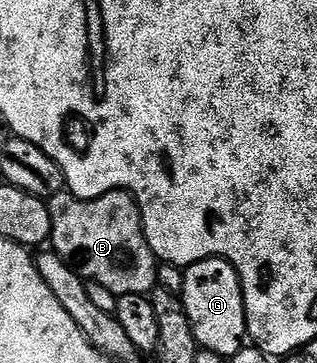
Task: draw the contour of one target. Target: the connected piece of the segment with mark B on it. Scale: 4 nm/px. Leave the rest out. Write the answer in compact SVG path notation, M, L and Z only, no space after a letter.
M113 189L110 193L85 201L84 198L76 197L69 191L63 191L49 198L48 204L52 215L49 244L52 246L53 252L70 262L87 282L102 285L118 297L140 295L141 293L153 294L158 283L160 262L155 257L146 238L138 202L129 193Z

